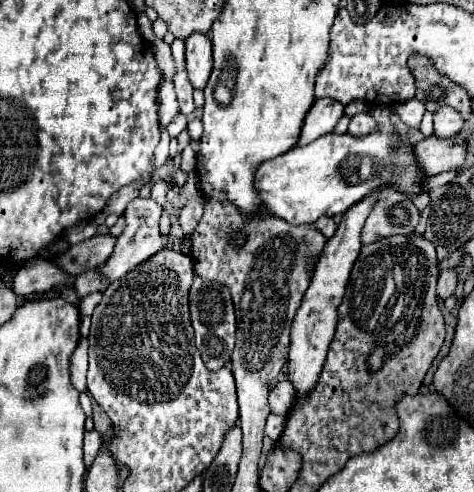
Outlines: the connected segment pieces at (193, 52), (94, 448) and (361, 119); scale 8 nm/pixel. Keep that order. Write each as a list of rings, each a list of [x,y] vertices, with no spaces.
[[[191,34],[185,40],[185,68],[193,88],[203,90],[211,76],[211,38],[207,34]]]
[[[92,429],[91,431],[85,431],[83,439],[83,458],[87,471],[97,455],[100,444],[101,438],[95,429]]]
[[[363,112],[363,114],[357,114],[351,118],[351,124],[349,124],[349,134],[355,136],[355,138],[363,138],[365,134],[371,134],[373,130],[377,130],[377,122],[371,118],[371,114]]]

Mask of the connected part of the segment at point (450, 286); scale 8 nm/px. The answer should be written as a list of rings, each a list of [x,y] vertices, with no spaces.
[[[455,268],[441,270],[439,280],[437,280],[437,294],[439,294],[439,298],[443,298],[443,300],[449,298],[455,292],[455,286],[457,286],[457,270]]]

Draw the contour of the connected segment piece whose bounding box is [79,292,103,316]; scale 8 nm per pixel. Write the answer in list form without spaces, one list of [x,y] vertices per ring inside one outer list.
[[[97,292],[97,294],[91,294],[91,296],[83,298],[83,300],[81,300],[81,306],[79,306],[81,314],[85,314],[85,316],[91,316],[93,308],[95,308],[95,306],[101,302],[101,298],[103,298],[103,292]]]

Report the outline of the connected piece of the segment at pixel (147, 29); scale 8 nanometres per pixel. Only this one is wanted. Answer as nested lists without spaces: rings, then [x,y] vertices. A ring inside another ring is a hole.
[[[139,14],[137,16],[137,28],[141,32],[141,36],[147,40],[147,42],[153,42],[155,40],[155,34],[151,30],[151,20],[145,16],[145,14]]]

